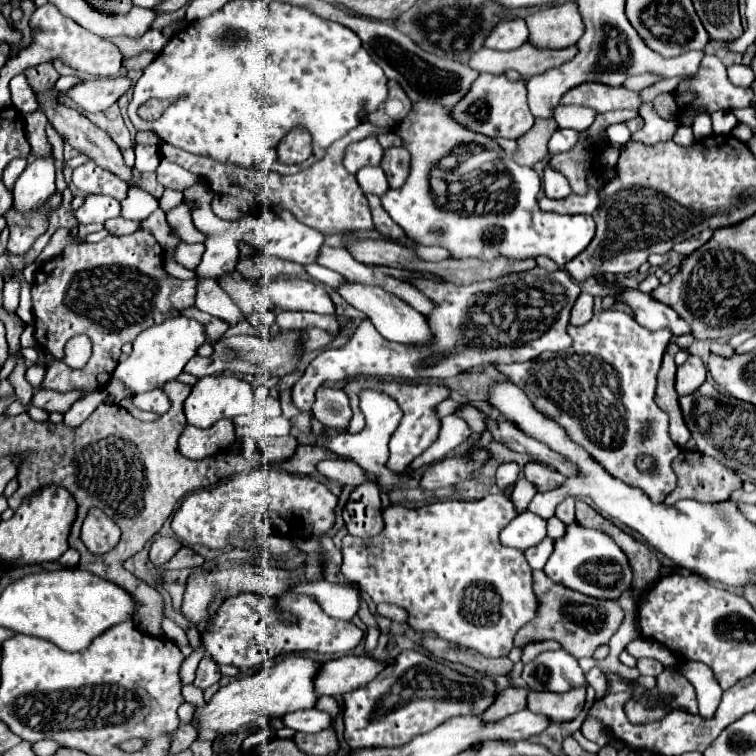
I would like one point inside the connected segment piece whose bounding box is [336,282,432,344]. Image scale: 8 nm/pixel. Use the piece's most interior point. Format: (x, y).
(394, 319)

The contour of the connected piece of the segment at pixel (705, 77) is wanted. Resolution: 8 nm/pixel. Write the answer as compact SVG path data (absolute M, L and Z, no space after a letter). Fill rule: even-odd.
M704 56L700 62L700 70L694 74L694 78L682 82L678 90L696 90L696 100L684 110L706 106L710 114L716 110L746 108L752 100L752 90L736 88L728 80L726 66L718 56Z

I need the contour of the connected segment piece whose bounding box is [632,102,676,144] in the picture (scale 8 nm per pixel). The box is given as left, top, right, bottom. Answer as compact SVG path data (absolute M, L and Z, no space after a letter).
M650 102L650 108L648 106L642 106L640 108L640 116L644 118L644 128L636 134L632 134L632 140L640 140L644 144L658 144L658 142L666 142L666 140L672 140L674 132L676 132L676 124L672 120L662 120L652 102Z

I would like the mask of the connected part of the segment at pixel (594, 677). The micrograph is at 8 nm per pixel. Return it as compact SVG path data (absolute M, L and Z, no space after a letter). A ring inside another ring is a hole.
M592 668L592 670L586 672L584 676L586 676L586 682L596 688L596 700L600 700L600 698L604 696L604 690L606 690L606 684L608 684L604 672L602 672L600 668Z

